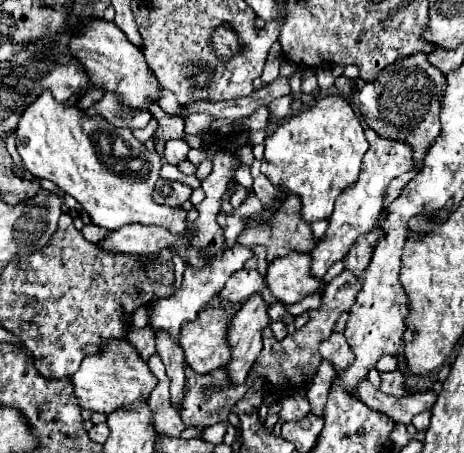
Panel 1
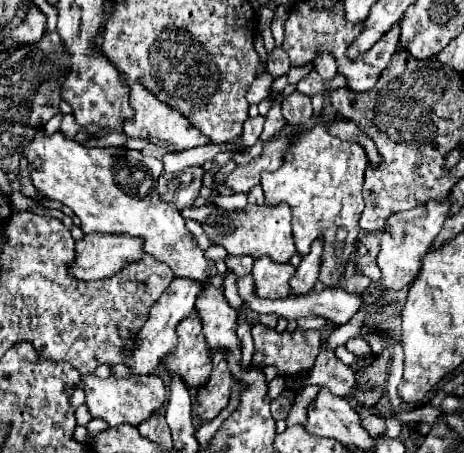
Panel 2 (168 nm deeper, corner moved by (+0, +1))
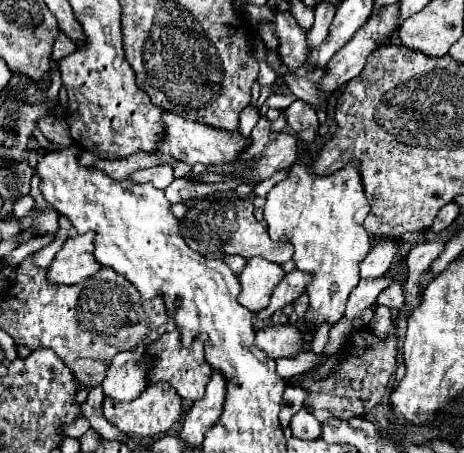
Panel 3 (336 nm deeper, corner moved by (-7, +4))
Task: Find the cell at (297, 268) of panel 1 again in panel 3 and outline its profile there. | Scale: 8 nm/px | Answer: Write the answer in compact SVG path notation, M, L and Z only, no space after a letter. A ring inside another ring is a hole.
M251 258L239 276L241 294L239 302L251 312L261 312L271 300L271 292L283 280L285 270L263 258Z

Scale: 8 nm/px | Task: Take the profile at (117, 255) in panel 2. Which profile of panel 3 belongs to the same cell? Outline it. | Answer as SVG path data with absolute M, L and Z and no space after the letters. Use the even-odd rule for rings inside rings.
M95 232L71 234L47 270L53 284L79 284L95 276L103 266L95 260Z

